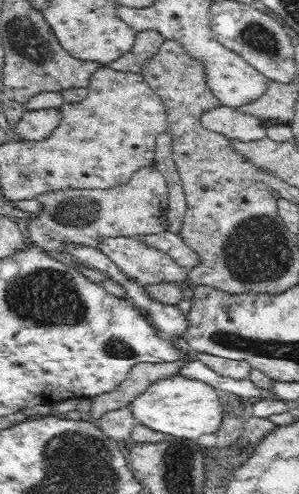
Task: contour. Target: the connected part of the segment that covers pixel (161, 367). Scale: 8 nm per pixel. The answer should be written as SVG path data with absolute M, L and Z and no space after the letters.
M184 335L167 338L171 344L183 353L181 358L171 362L142 362L134 365L124 379L112 391L91 398L92 409L90 413L94 419L98 419L112 411L129 408L130 402L134 401L138 395L144 393L148 386L158 380L178 375L186 363L192 363L190 353L193 352L192 346Z

